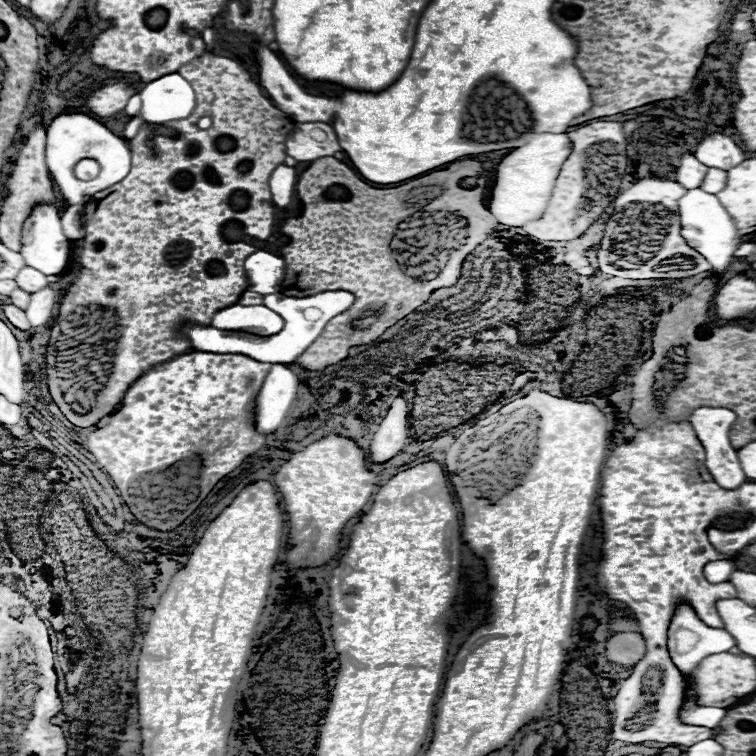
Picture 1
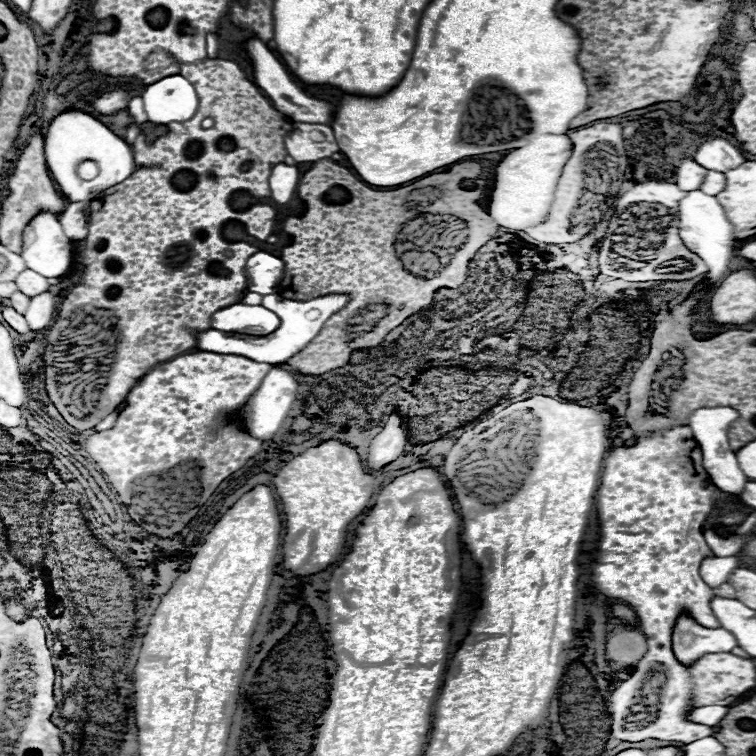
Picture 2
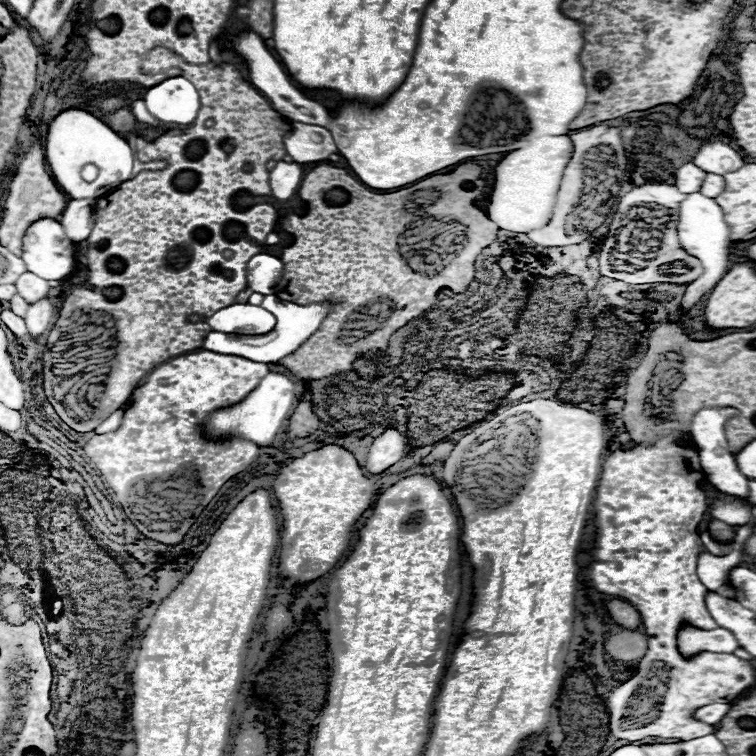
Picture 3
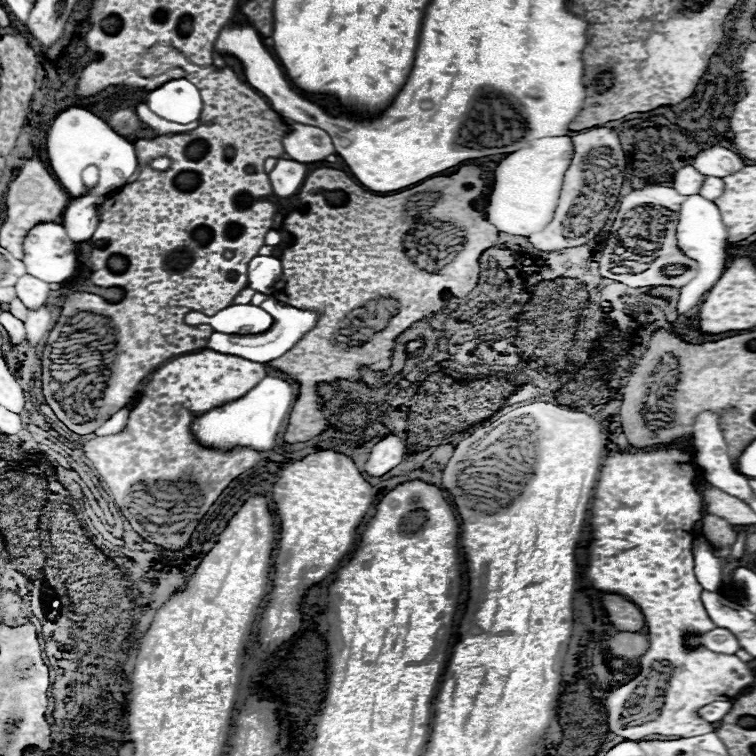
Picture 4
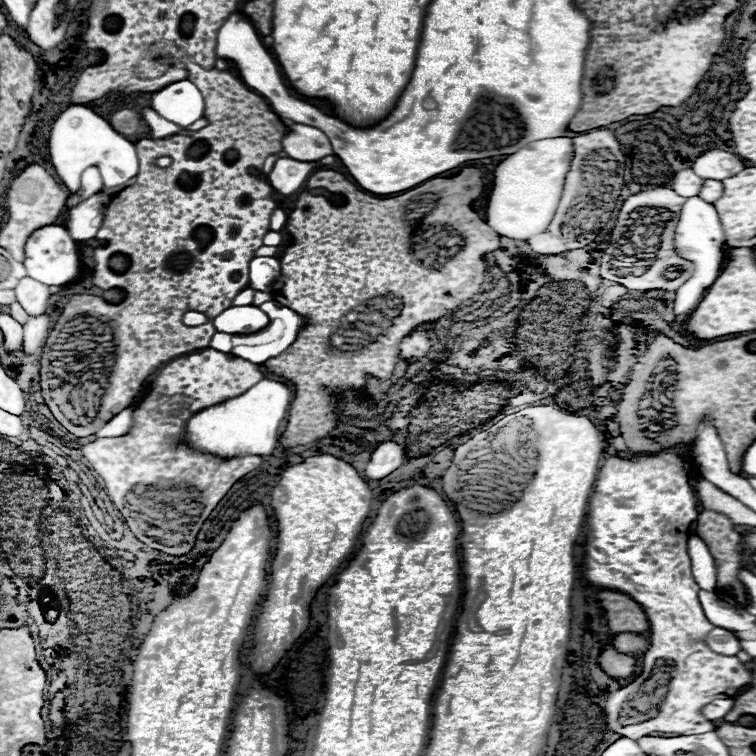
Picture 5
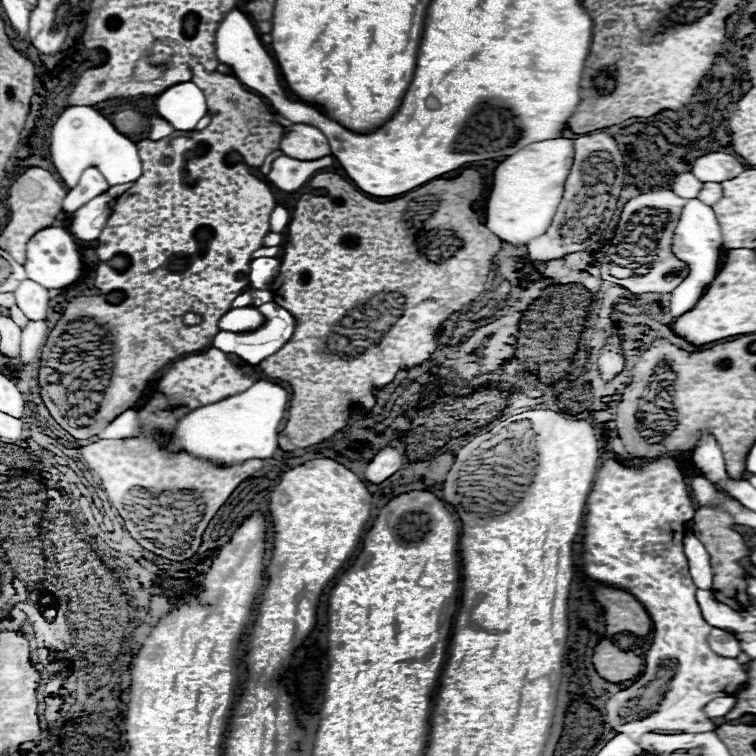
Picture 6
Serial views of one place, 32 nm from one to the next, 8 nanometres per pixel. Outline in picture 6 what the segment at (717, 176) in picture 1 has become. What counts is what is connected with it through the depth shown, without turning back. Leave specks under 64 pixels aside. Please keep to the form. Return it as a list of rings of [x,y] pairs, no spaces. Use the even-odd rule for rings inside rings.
[[[704,184],[700,194],[698,194],[698,200],[702,200],[706,206],[714,206],[720,198],[722,198],[722,186],[720,184]]]

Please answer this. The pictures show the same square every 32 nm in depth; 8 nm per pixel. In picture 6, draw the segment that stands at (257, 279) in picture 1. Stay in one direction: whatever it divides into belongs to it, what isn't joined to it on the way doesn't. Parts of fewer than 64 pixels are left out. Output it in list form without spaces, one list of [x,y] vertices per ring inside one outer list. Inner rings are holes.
[[[262,256],[250,262],[250,288],[270,290],[274,278],[280,272],[280,262],[270,256]]]

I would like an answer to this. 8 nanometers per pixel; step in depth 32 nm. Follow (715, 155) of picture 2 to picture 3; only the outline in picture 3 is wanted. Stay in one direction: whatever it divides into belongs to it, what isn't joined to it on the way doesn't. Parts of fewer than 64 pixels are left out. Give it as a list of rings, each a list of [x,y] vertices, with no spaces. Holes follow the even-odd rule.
[[[708,142],[694,156],[694,164],[710,174],[728,174],[744,166],[744,158],[724,142]]]

